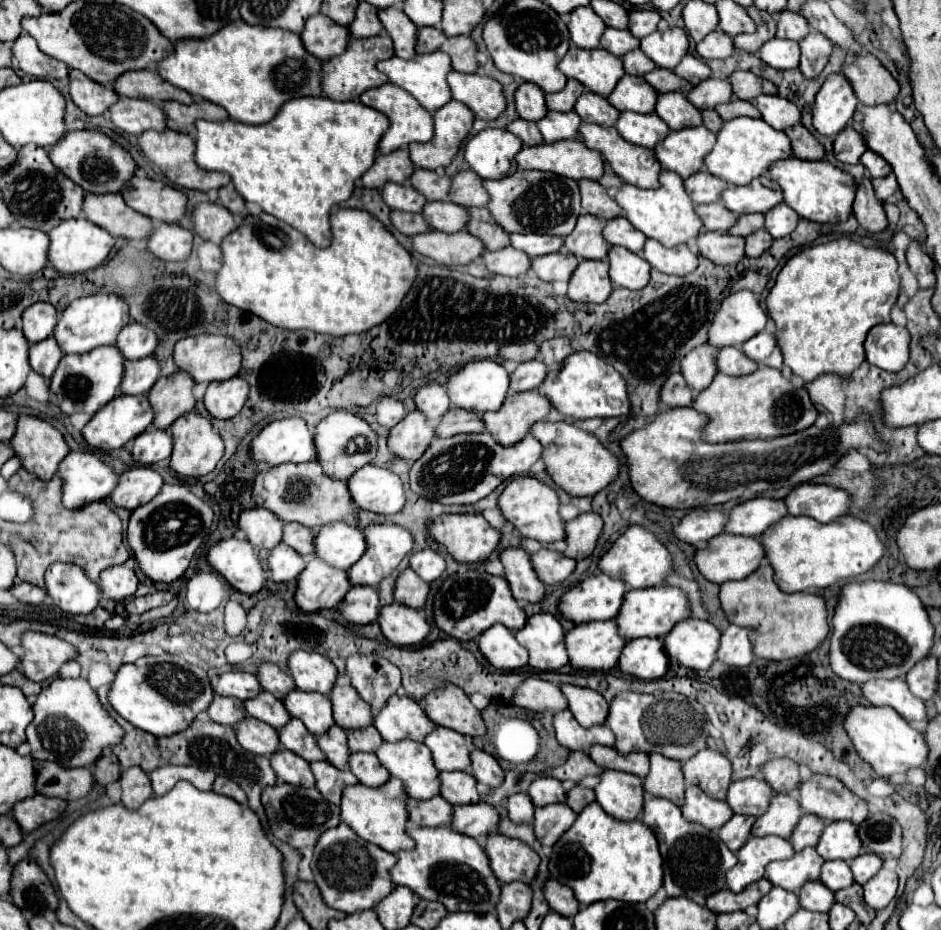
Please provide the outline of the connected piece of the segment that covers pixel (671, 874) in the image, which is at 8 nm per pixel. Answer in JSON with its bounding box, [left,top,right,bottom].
[642,797,738,903]

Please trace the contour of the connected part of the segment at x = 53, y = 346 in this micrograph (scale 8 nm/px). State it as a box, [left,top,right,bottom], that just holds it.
[29,337,62,379]

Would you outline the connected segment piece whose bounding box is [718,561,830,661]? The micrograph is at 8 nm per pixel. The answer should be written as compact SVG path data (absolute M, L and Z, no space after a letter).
M762 561L762 565L742 581L722 583L718 597L720 607L730 623L752 629L752 651L762 659L782 661L800 657L802 653L810 653L810 649L816 649L830 631L824 599L810 593L782 593L772 579L772 567L768 561Z

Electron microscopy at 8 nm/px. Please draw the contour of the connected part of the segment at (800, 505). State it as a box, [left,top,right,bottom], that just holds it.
[784,483,850,523]

